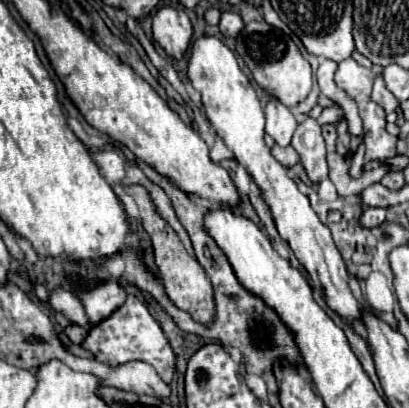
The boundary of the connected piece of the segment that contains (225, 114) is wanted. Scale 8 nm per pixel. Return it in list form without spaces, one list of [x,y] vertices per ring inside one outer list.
[[[204,34],[202,38],[196,38],[192,42],[192,52],[190,52],[190,60],[188,60],[188,80],[192,82],[194,90],[202,94],[202,104],[206,108],[206,118],[210,120],[210,124],[216,128],[216,132],[220,134],[220,138],[224,140],[228,150],[234,154],[238,164],[244,166],[244,170],[252,176],[256,186],[262,190],[262,198],[264,198],[264,202],[268,204],[268,208],[270,208],[270,212],[274,216],[274,222],[276,222],[276,228],[278,228],[280,236],[290,244],[292,252],[296,254],[298,262],[306,268],[308,276],[312,278],[314,286],[320,290],[326,304],[332,310],[336,310],[346,322],[360,320],[362,308],[360,308],[360,302],[356,300],[356,296],[352,294],[352,290],[348,286],[346,264],[344,264],[340,252],[334,246],[330,230],[320,222],[320,218],[312,210],[308,196],[298,190],[296,182],[292,178],[288,178],[288,170],[284,166],[280,166],[280,162],[276,162],[276,158],[270,154],[270,148],[264,144],[264,112],[262,112],[262,104],[260,104],[260,100],[256,96],[256,90],[252,88],[252,82],[248,80],[248,76],[242,74],[242,70],[238,66],[238,60],[236,60],[236,54],[216,36],[206,36]]]

